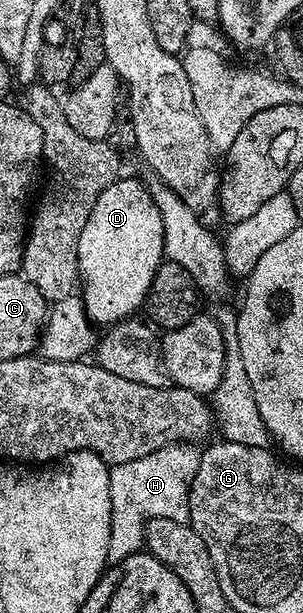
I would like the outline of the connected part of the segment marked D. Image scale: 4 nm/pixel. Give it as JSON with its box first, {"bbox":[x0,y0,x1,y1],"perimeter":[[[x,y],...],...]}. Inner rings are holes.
{"bbox":[77,178,165,325],"perimeter":[[[116,178],[105,189],[105,193],[101,193],[101,197],[97,197],[97,205],[93,205],[93,213],[89,213],[89,221],[85,221],[85,229],[81,229],[81,237],[77,241],[77,261],[79,262],[79,283],[81,284],[81,296],[83,298],[83,306],[87,310],[87,318],[92,324],[114,325],[128,317],[136,314],[135,310],[142,308],[147,302],[147,294],[149,293],[149,285],[153,281],[153,277],[157,273],[157,269],[165,261],[163,253],[163,233],[162,219],[159,212],[159,204],[154,194],[147,192],[147,187],[143,183],[138,183],[135,179]]]}

